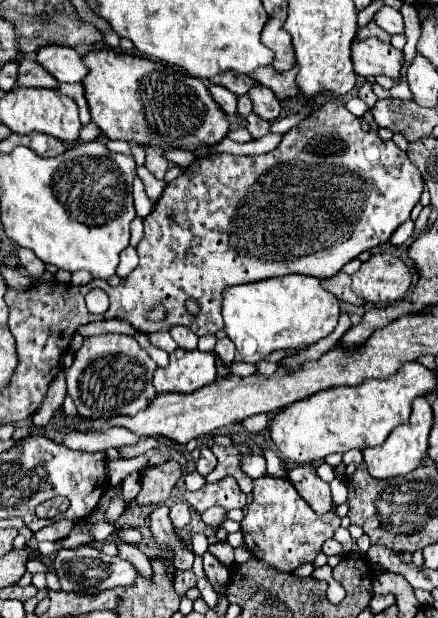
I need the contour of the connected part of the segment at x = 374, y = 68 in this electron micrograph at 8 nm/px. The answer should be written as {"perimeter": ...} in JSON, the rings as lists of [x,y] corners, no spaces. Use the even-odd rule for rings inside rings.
{"perimeter":[[[357,36],[353,38],[351,60],[353,60],[353,70],[359,76],[383,74],[397,80],[401,70],[401,58],[403,58],[401,50],[377,38],[365,38],[365,40],[357,40]]]}

